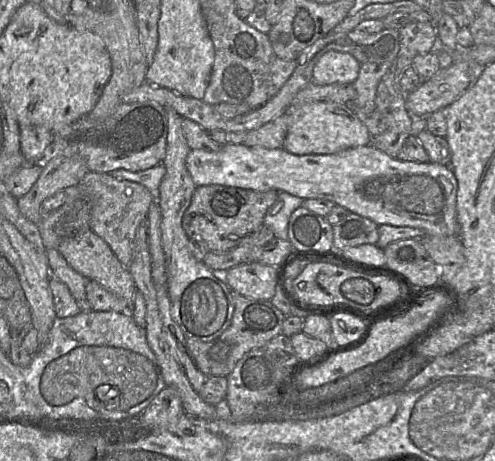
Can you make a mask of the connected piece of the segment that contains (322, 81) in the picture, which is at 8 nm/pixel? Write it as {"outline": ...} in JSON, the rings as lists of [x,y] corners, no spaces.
{"outline":[[[327,51],[322,54],[312,73],[312,83],[318,85],[349,85],[359,75],[361,64],[350,54]]]}

